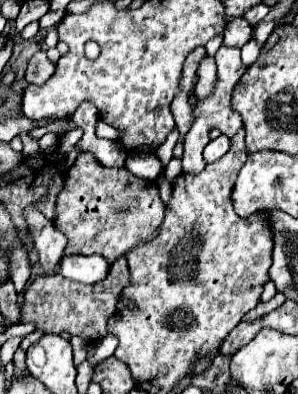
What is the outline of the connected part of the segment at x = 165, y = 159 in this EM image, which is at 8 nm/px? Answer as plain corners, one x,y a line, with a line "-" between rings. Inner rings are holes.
175,127
175,130
168,135
164,144
155,151
156,156
160,159
164,167
166,167
173,158
173,148
177,139
179,139
179,131
177,130
177,127

